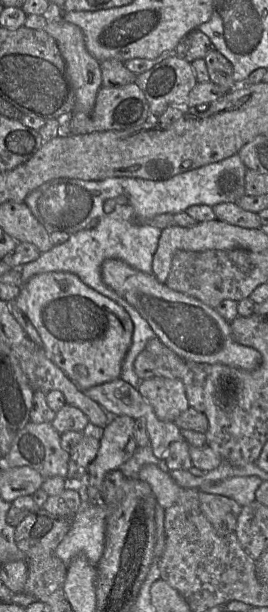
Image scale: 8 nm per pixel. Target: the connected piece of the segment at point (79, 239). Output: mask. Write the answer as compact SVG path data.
M235 154L163 181L129 177L99 181L75 178L50 180L29 193L23 203L49 233L66 232L70 237L65 243L42 253L38 259L22 265L22 283L44 272L70 272L95 291L122 306L128 312L134 329L131 346L122 363L120 378L138 390L142 380L134 371L134 361L145 350L148 340L156 335L140 313L103 282L102 263L107 259L119 259L141 272L153 274L152 261L162 229L136 225L133 223L134 219L186 212L193 205L212 207L224 202L237 203L245 195L246 171L247 167Z

